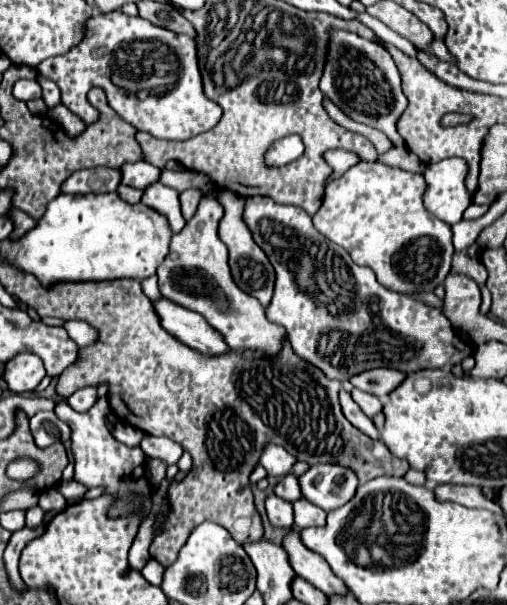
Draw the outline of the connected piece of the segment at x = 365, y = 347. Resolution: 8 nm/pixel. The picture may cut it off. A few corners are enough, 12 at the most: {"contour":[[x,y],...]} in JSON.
{"contour":[[248,197],[266,317],[328,379],[444,369],[438,307],[382,287],[296,205]]}

